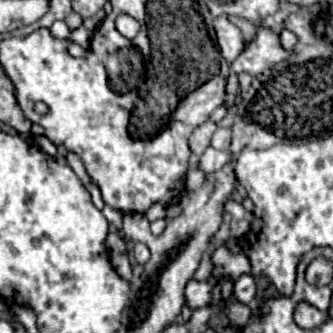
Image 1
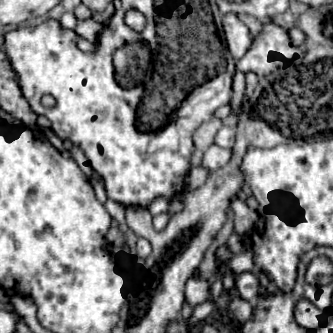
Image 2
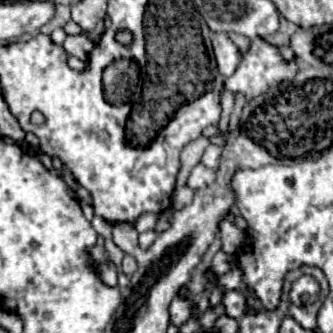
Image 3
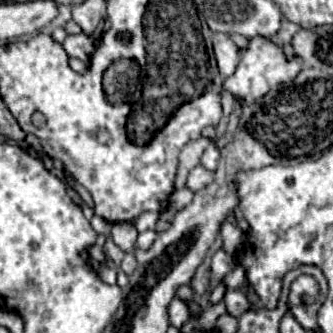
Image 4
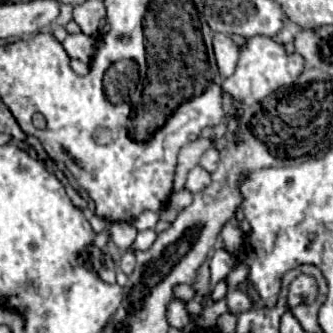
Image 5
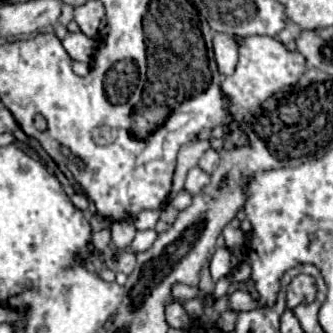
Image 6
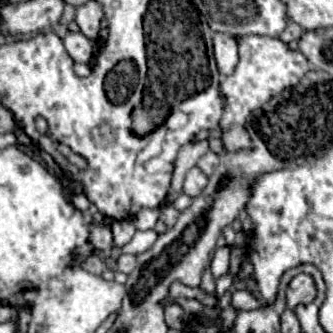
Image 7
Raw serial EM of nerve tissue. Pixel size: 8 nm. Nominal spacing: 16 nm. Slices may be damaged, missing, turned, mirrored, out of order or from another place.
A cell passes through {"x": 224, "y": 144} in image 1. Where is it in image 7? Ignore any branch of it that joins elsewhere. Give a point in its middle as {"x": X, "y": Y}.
{"x": 207, "y": 164}

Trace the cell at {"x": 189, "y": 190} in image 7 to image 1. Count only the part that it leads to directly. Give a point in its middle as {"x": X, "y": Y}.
{"x": 213, "y": 160}

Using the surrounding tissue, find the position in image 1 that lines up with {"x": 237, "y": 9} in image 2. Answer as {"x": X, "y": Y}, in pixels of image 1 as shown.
{"x": 228, "y": 12}

